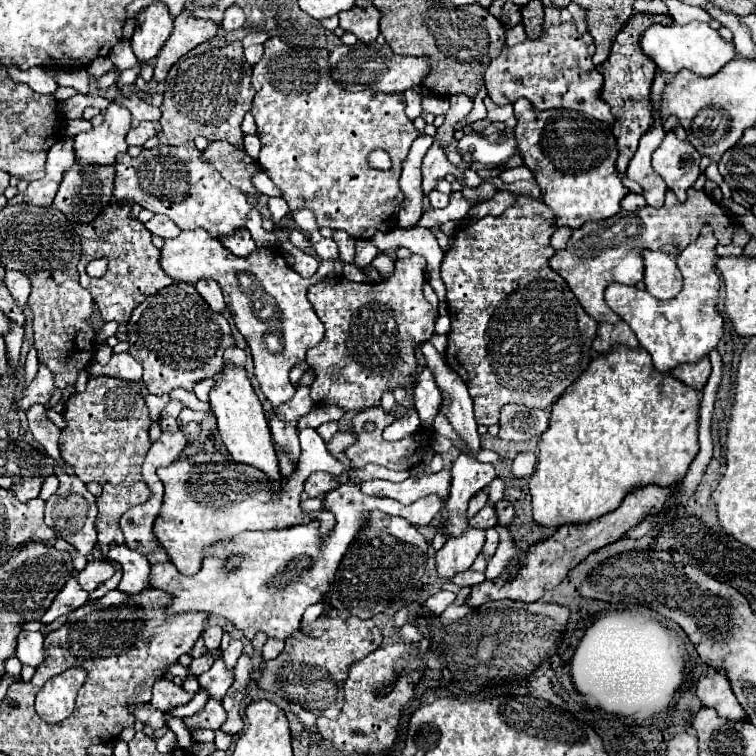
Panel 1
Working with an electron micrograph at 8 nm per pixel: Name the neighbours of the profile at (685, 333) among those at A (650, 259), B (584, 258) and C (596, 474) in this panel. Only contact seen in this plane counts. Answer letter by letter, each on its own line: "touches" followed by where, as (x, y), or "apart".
A: touches (677, 293)
B: touches (606, 300)
C: touches (652, 362)

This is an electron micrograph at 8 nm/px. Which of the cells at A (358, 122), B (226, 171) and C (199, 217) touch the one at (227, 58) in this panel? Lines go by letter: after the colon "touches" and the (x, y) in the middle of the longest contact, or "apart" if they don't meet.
A: touches (253, 88)
B: touches (229, 143)
C: touches (176, 144)

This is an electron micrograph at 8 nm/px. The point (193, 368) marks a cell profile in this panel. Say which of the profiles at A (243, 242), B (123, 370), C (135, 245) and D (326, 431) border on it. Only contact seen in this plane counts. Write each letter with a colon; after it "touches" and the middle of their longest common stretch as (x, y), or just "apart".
A: apart
B: touches (139, 362)
C: touches (147, 297)
D: apart

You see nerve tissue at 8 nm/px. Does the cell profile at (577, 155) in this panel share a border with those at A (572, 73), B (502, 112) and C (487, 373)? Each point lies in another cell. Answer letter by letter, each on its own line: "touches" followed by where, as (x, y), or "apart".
A: touches (560, 108)
B: touches (514, 117)
C: touches (551, 210)

